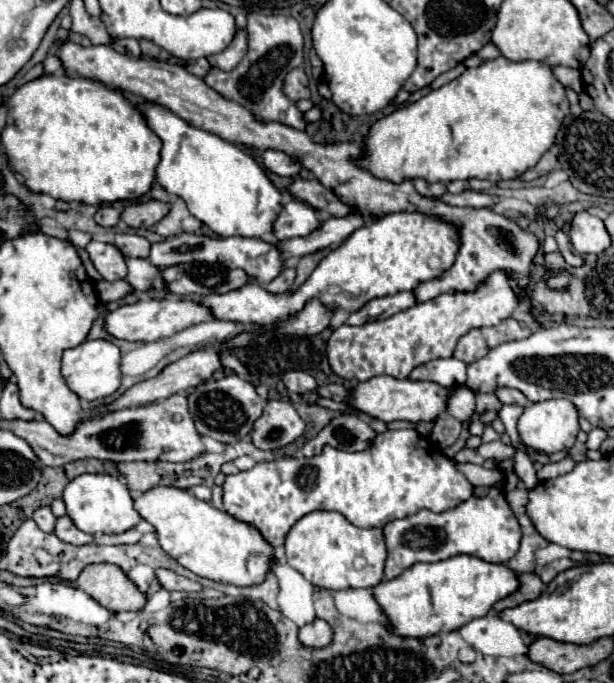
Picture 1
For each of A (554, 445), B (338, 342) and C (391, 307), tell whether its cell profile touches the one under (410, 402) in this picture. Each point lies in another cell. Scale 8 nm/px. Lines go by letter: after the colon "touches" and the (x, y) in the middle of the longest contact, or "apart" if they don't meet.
A: apart
B: touches (380, 375)
C: apart

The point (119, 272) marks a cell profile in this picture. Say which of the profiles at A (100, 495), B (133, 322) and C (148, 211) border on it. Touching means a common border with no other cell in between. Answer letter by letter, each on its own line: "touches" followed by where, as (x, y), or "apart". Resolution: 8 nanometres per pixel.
A: apart
B: apart
C: apart

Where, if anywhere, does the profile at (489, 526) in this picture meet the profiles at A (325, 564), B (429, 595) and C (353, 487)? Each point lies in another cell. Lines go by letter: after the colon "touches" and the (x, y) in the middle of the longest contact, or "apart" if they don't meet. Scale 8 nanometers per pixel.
A: touches (386, 552)
B: touches (446, 559)
C: touches (428, 509)

